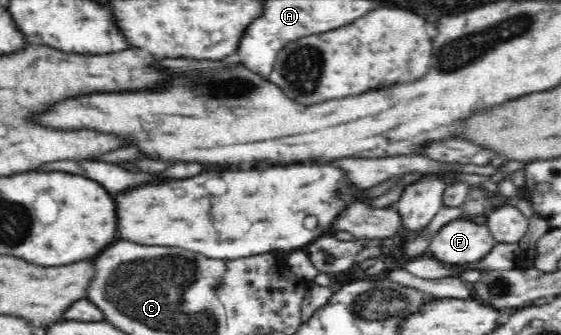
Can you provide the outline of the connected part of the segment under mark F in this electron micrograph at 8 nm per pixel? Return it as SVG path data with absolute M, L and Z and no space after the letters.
M463 219L446 223L430 242L428 255L447 266L477 264L497 243L485 225Z

